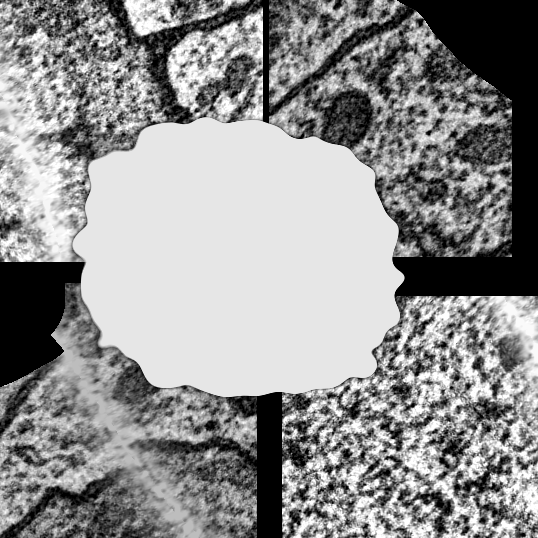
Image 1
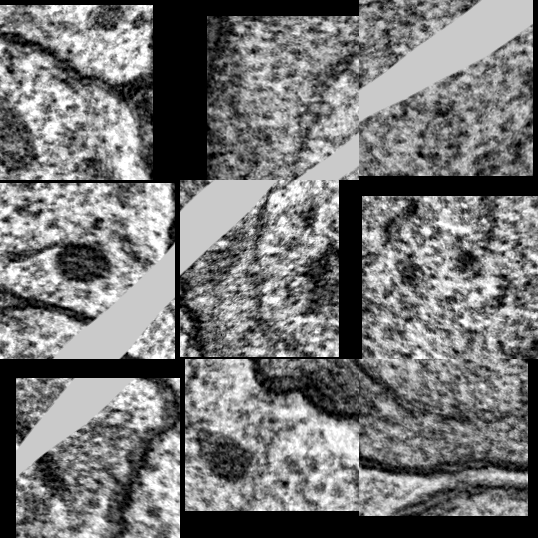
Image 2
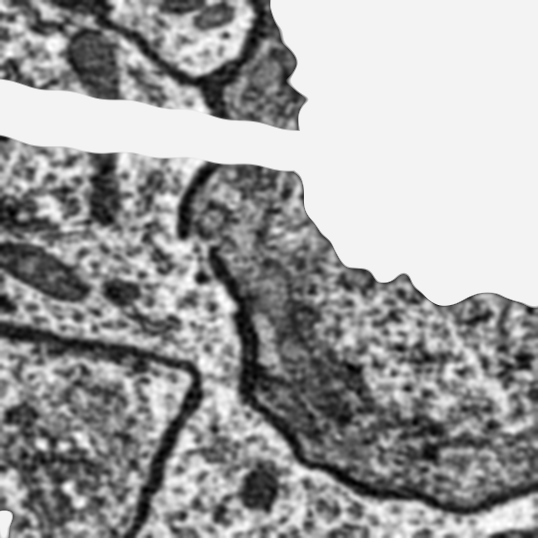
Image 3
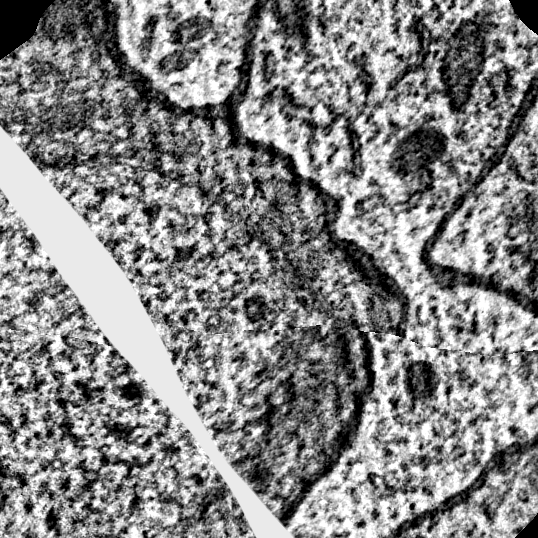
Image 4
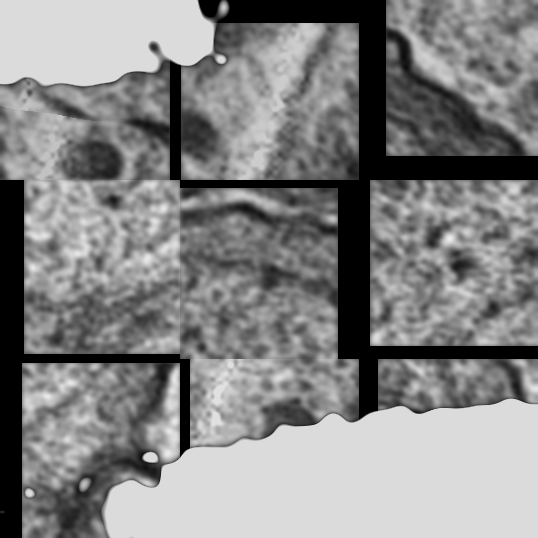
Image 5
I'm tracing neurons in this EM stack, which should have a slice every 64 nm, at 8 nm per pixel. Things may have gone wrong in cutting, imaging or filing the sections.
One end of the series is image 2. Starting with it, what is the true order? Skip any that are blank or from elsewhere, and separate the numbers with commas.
2, 5, 1, 4, 3

